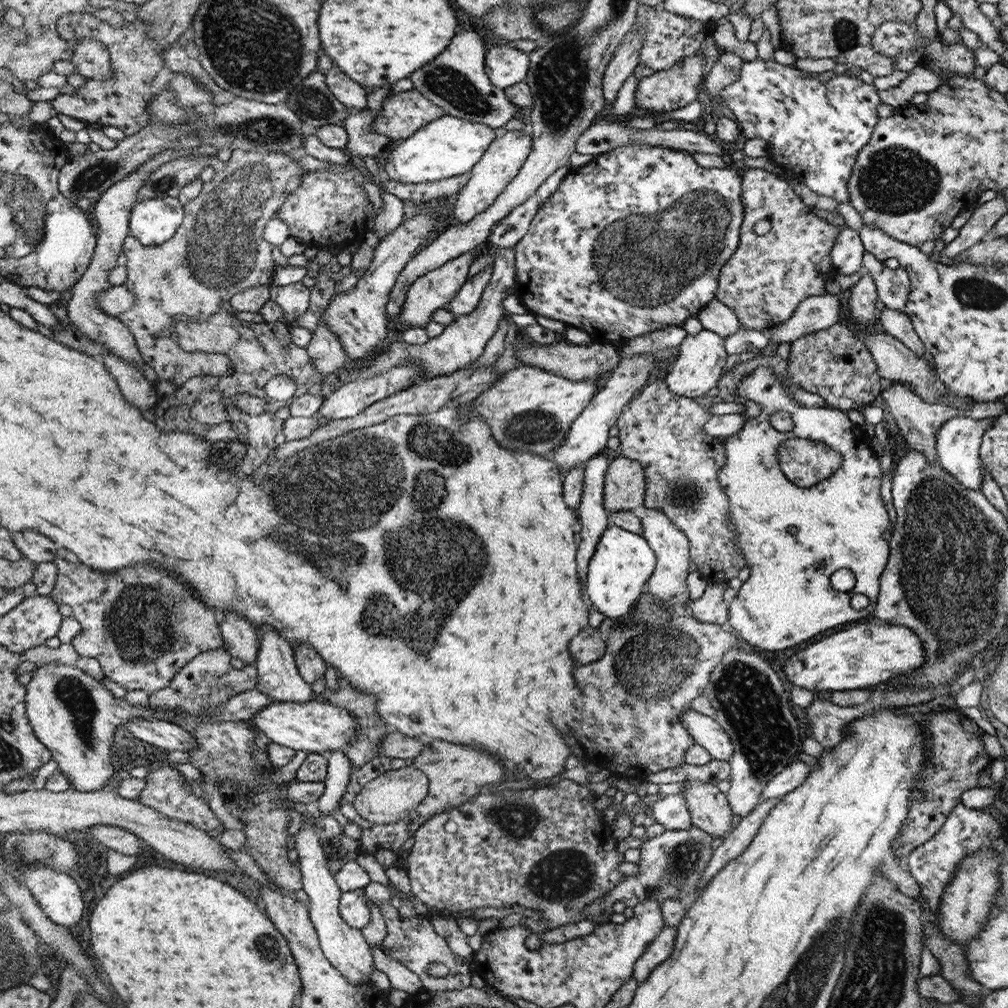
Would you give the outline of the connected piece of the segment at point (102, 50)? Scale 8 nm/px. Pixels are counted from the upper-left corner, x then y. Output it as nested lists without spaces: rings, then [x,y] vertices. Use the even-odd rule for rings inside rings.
[[[80,39],[72,42],[74,52],[69,60],[79,74],[94,80],[113,78],[109,49],[96,39]]]

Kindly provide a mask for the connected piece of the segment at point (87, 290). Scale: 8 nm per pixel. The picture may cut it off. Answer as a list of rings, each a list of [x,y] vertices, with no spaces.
[[[200,145],[194,149],[164,149],[156,157],[152,157],[142,166],[133,170],[132,173],[124,177],[121,181],[112,185],[107,191],[101,194],[101,197],[93,203],[91,211],[91,219],[99,233],[97,234],[97,244],[95,251],[87,268],[87,271],[80,277],[80,280],[71,289],[72,298],[67,305],[68,322],[75,324],[90,340],[103,344],[108,352],[113,352],[128,364],[135,366],[143,366],[145,364],[144,356],[141,354],[140,348],[136,344],[133,331],[129,329],[115,316],[106,314],[97,303],[97,296],[113,287],[109,281],[109,272],[116,266],[116,259],[119,254],[123,253],[125,239],[129,234],[129,220],[132,216],[134,205],[137,204],[138,193],[145,183],[149,180],[152,173],[161,168],[167,162],[173,161],[180,156],[185,157],[188,154],[193,155],[215,155],[219,152],[219,148],[214,145]]]

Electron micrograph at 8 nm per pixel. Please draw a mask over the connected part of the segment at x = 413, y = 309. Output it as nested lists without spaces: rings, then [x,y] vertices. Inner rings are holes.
[[[474,250],[464,253],[460,257],[453,258],[452,261],[446,262],[445,265],[439,266],[437,269],[426,273],[424,277],[418,278],[409,288],[405,304],[401,309],[400,322],[411,327],[416,325],[419,327],[426,327],[431,321],[433,312],[438,309],[445,308],[447,304],[456,296],[460,287],[469,278],[469,268],[476,257]]]

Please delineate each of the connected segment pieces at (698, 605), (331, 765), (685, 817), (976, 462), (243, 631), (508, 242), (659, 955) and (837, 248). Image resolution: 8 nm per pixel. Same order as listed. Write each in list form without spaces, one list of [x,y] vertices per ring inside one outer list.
[[[709,583],[702,596],[688,605],[688,614],[706,624],[724,625],[729,620],[729,604],[724,602],[725,589]]]
[[[341,750],[326,753],[327,777],[325,791],[317,801],[320,812],[331,814],[339,804],[347,789],[353,771],[350,759]]]
[[[665,795],[653,802],[651,809],[654,820],[662,824],[666,831],[686,830],[693,826],[688,799],[679,795]]]
[[[958,413],[954,418],[942,423],[936,434],[936,451],[940,458],[939,466],[956,478],[958,484],[962,486],[980,491],[983,478],[983,467],[980,460],[980,446],[986,429],[988,429],[997,418],[988,417],[981,420],[974,420],[971,417],[965,417],[962,413]]]
[[[226,613],[220,625],[227,651],[254,666],[259,651],[259,635],[254,625],[238,613]]]
[[[569,163],[548,176],[528,200],[515,206],[508,216],[495,224],[489,235],[488,244],[515,250],[515,246],[527,234],[531,220],[540,207],[558,190],[559,184],[572,169]]]
[[[665,927],[650,943],[645,955],[636,962],[633,977],[638,985],[644,983],[650,977],[650,972],[672,955],[677,934],[678,927]]]
[[[848,227],[841,228],[830,251],[834,272],[842,274],[842,276],[852,276],[852,274],[862,271],[864,251],[865,248],[859,238],[858,231]]]

